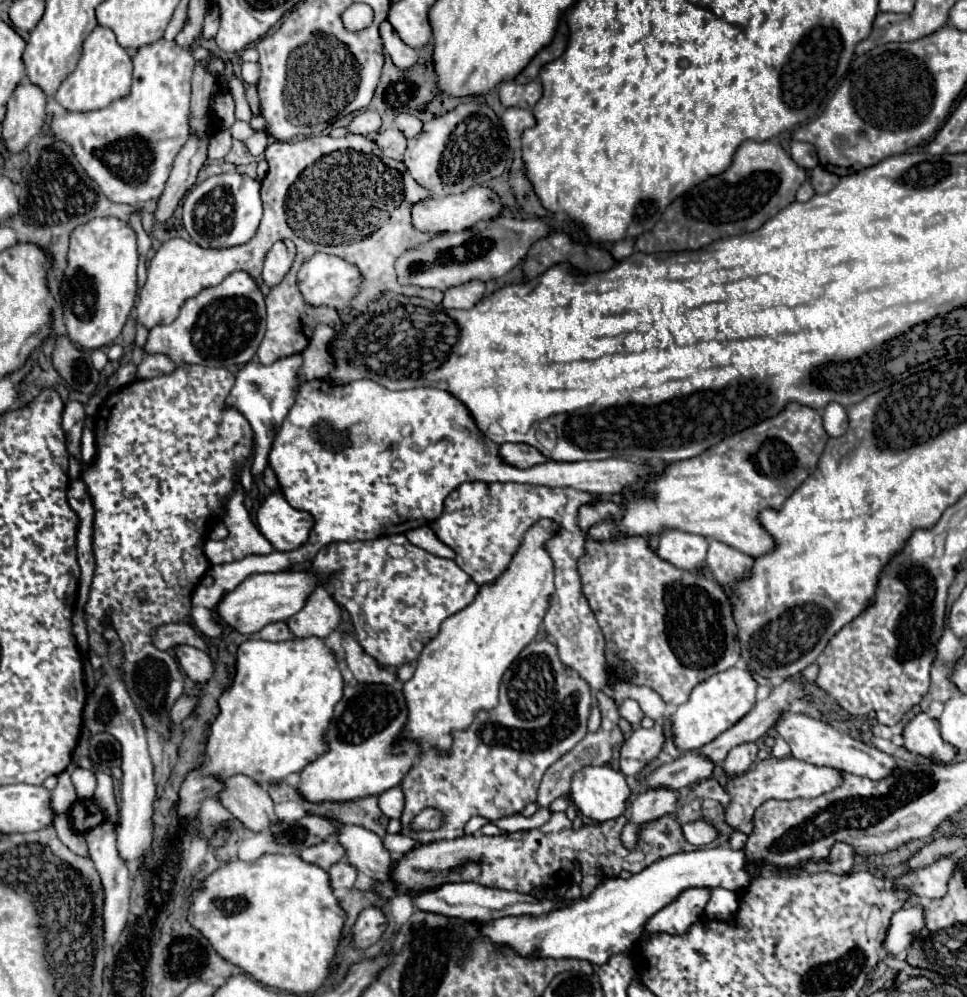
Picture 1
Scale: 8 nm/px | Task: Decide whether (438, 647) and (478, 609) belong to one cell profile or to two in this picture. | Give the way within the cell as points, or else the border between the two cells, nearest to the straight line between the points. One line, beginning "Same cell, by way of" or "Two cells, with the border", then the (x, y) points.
Same cell, by way of (454, 631)

